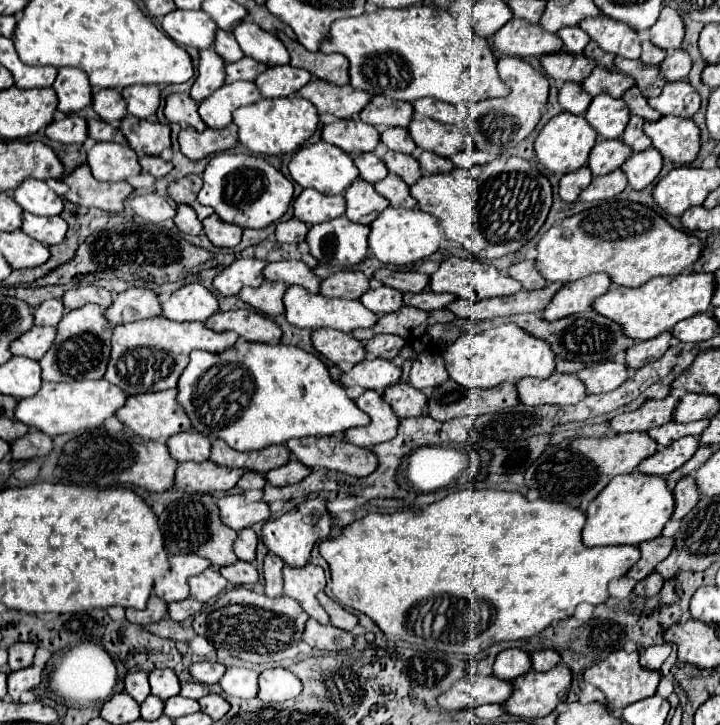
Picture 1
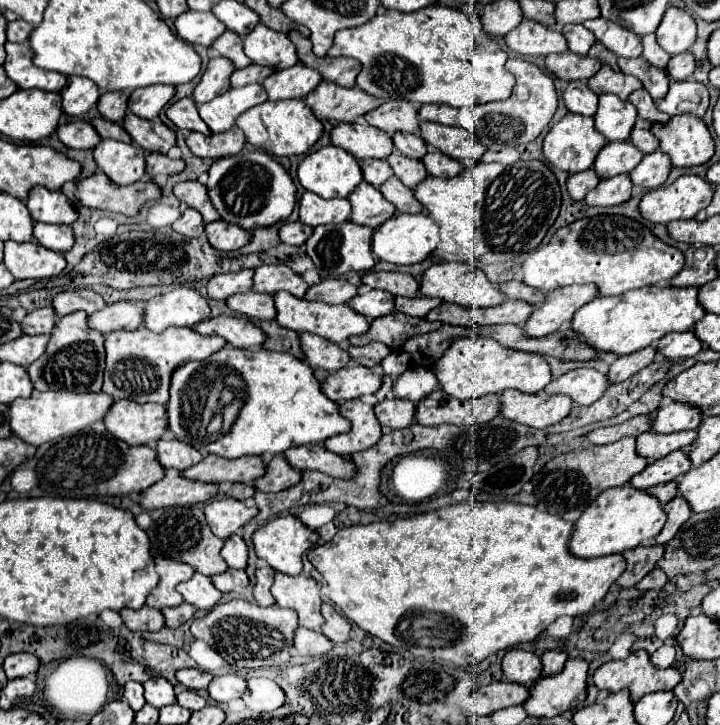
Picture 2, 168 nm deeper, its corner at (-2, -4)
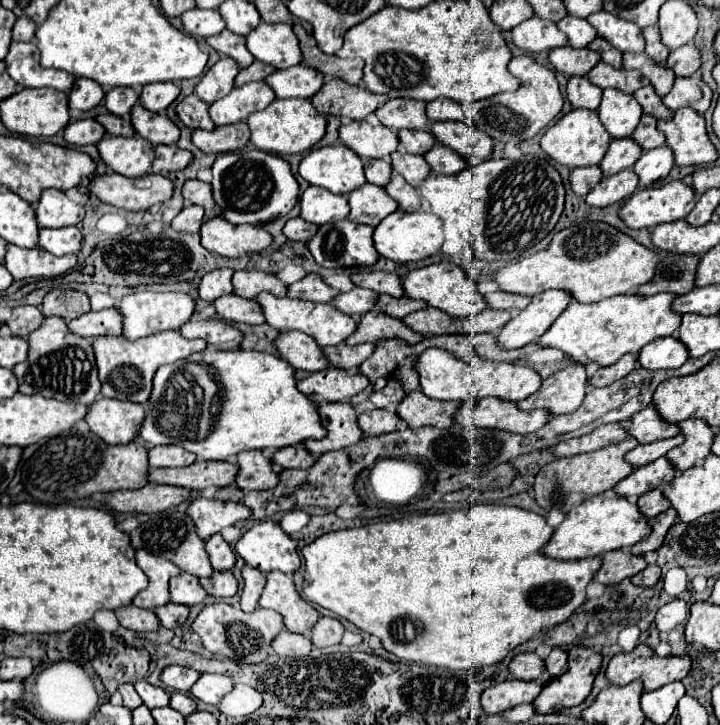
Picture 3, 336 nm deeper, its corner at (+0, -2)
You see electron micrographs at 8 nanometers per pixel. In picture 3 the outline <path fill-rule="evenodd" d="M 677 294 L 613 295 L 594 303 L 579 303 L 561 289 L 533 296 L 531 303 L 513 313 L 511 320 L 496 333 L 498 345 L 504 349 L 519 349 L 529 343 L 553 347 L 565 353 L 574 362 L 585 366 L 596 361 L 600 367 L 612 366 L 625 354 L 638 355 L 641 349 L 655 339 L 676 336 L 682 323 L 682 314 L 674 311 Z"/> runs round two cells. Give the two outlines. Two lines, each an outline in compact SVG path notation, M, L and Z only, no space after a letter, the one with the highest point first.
M548 289L533 296L531 303L513 313L511 320L496 333L498 345L504 349L519 349L536 343L573 300L569 292L561 289Z
M662 292L648 296L617 294L594 303L573 300L536 343L540 347L559 349L583 366L593 361L600 367L612 366L625 354L638 355L647 343L655 339L678 334L682 314L674 311L675 299L677 294Z

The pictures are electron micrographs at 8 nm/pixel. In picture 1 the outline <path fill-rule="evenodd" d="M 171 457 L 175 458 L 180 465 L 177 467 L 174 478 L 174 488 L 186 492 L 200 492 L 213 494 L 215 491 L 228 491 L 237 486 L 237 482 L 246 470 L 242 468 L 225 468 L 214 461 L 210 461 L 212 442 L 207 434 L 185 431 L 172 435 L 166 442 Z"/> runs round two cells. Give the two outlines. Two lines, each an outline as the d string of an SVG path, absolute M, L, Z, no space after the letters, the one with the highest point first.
M185 431L172 435L166 442L171 457L177 462L205 462L209 460L212 442L207 434Z
M210 460L180 462L175 473L174 488L210 494L215 491L228 491L237 486L245 472L245 469L225 468Z

